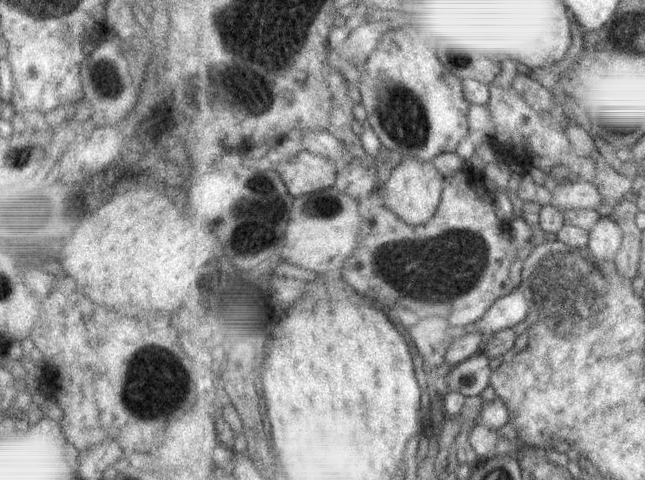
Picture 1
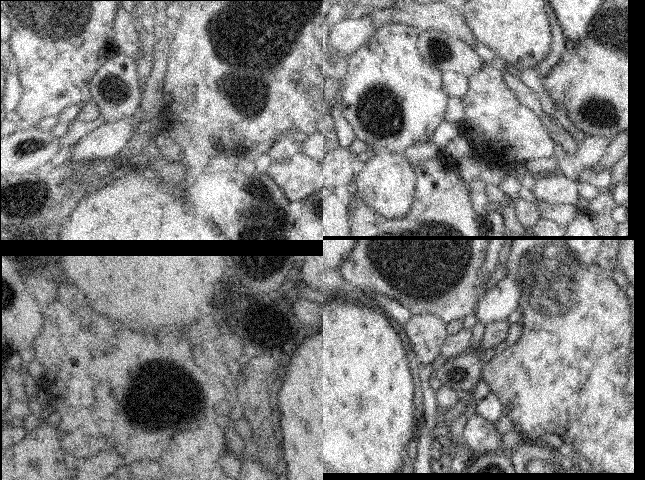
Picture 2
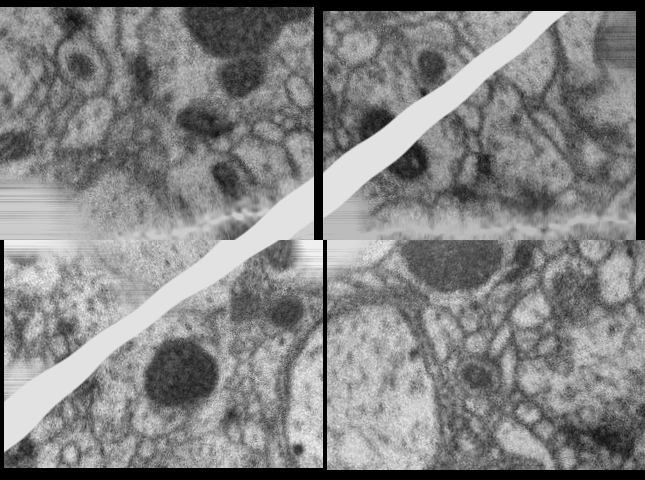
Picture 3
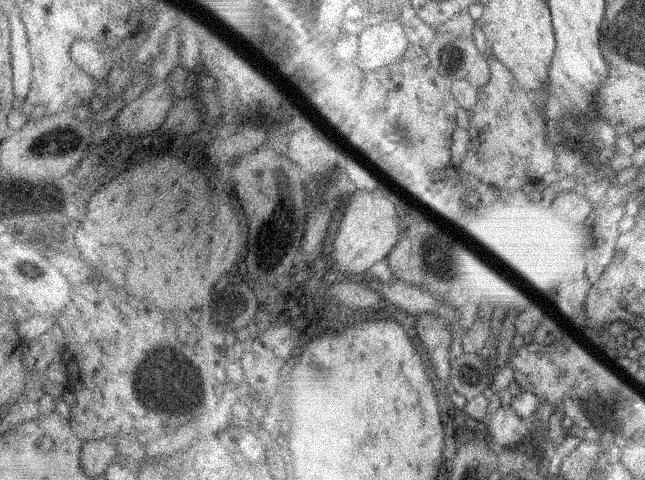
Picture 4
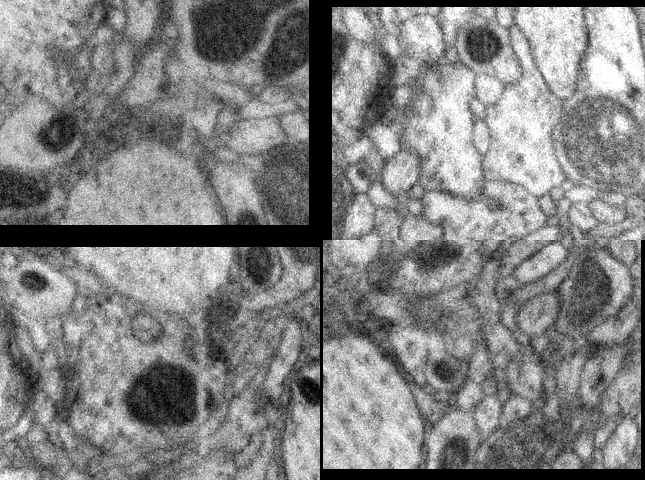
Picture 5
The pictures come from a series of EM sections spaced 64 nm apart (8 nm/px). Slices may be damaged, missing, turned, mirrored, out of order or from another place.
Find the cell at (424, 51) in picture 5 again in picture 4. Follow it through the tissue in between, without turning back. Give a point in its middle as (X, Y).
(382, 45)

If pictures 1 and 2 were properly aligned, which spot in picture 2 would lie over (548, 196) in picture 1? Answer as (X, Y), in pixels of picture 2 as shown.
(524, 189)

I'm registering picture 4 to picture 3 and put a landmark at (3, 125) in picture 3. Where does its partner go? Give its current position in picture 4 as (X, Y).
(40, 124)

